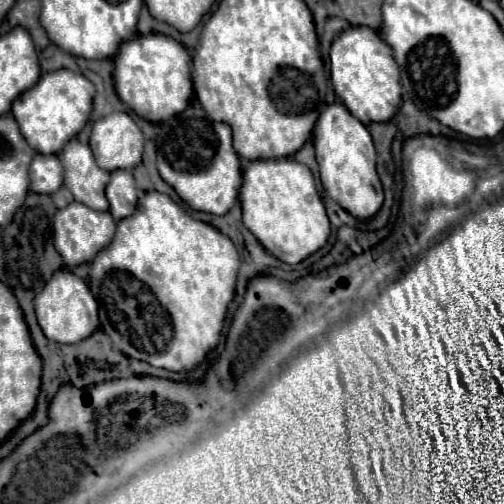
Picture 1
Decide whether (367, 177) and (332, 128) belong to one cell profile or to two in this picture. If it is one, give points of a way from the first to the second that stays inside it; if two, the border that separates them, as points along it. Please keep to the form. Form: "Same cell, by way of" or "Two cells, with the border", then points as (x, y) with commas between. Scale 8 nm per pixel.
Same cell, by way of (350, 149)

